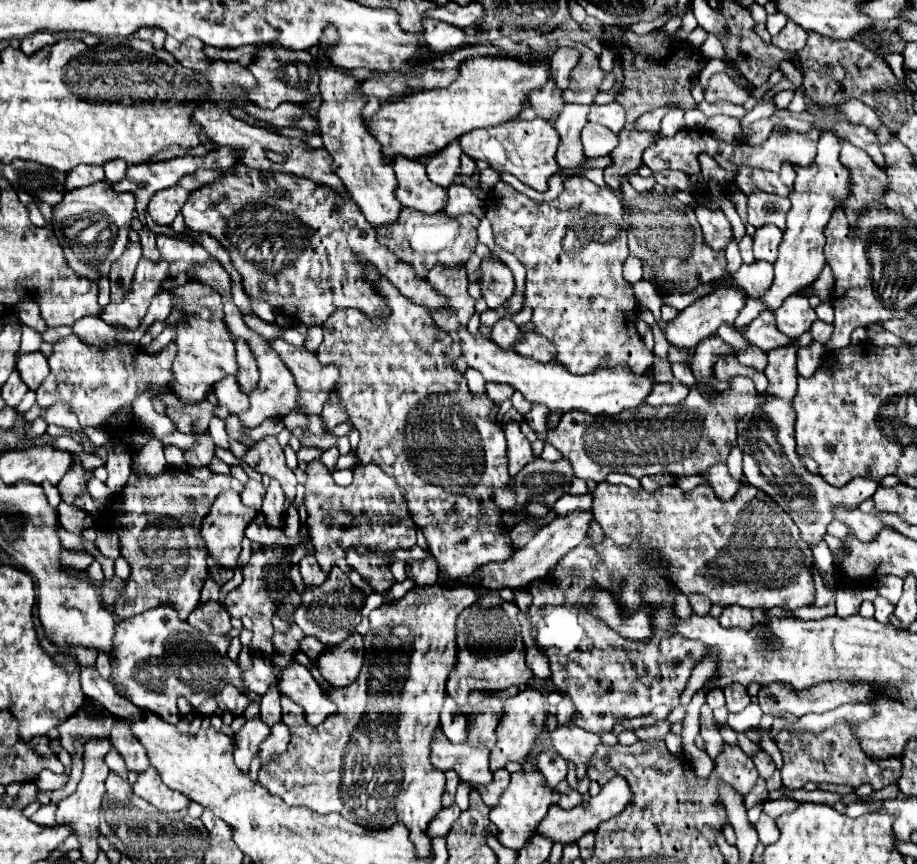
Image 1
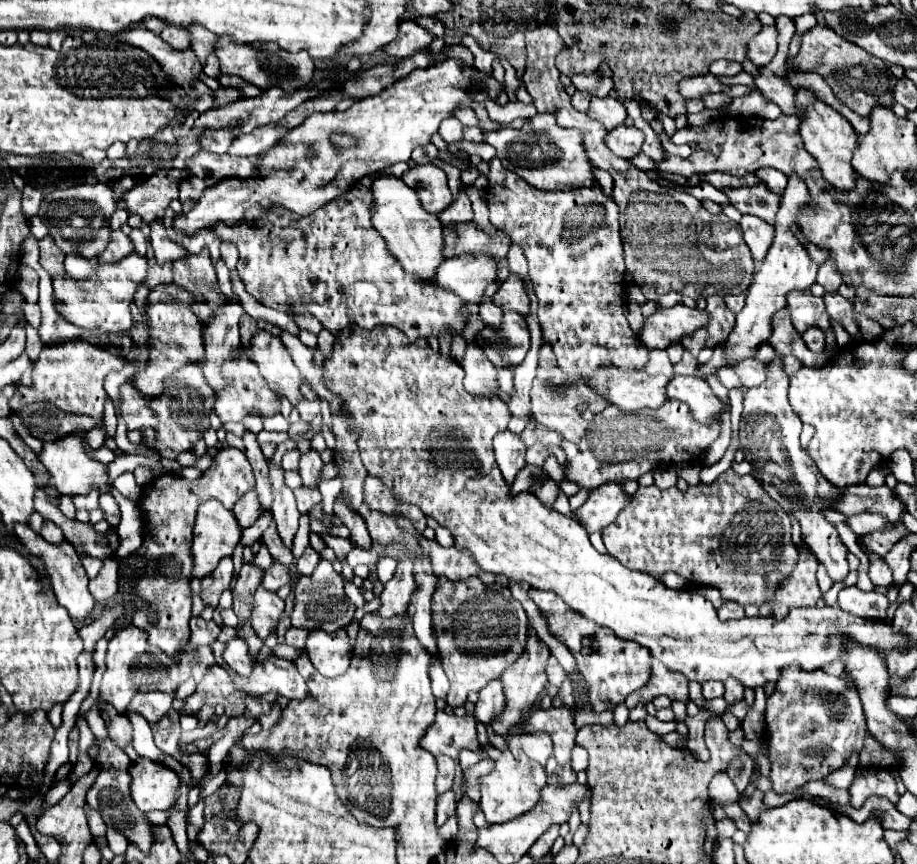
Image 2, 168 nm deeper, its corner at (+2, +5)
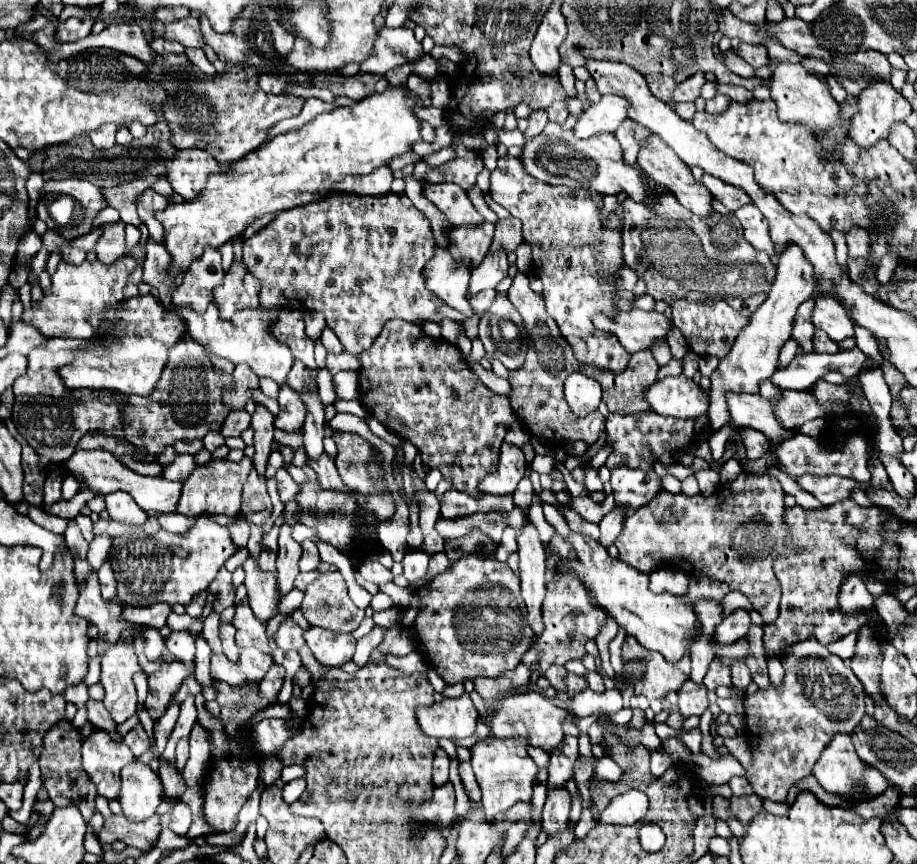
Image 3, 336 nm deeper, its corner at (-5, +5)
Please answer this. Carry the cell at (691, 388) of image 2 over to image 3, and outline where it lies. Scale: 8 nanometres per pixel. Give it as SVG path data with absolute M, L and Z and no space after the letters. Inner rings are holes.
M728 395L728 409L732 415L730 425L752 427L774 443L794 435L794 431L786 431L780 421L776 421L772 401L766 401L760 395Z

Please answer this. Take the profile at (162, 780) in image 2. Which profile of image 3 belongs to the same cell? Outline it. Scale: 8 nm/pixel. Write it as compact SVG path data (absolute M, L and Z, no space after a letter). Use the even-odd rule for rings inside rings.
M136 759L122 769L122 791L118 801L128 821L152 817L162 803L162 793L162 781L148 763Z

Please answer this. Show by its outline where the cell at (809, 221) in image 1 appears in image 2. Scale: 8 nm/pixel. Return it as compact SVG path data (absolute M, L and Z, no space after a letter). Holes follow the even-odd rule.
M789 177L789 185L783 193L783 201L777 213L777 221L775 221L775 237L773 237L773 245L769 247L767 257L759 263L757 267L757 275L753 279L753 285L747 291L747 301L743 311L737 315L737 325L733 329L733 333L729 335L729 339L725 341L725 351L727 351L727 365L733 367L737 365L741 359L749 359L755 357L755 351L759 349L759 345L763 345L769 335L771 335L771 319L773 315L783 309L787 305L787 293L791 291L805 291L815 283L815 275L817 275L817 265L809 259L805 247L797 241L797 237L791 231L791 225L795 225L795 217L797 211L801 211L801 207L809 201L809 191L803 183L801 177Z

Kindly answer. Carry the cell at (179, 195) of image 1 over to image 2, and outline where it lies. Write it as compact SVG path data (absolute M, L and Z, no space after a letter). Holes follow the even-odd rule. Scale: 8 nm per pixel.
M135 185L131 191L127 191L123 199L127 204L127 211L139 215L145 223L151 223L155 219L163 219L163 211L169 205L171 199L177 197L177 185Z

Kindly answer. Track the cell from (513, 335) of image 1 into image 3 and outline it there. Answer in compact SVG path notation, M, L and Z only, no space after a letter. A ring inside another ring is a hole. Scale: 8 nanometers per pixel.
M488 289L488 291L480 291L478 295L474 295L470 299L470 305L476 315L484 315L488 311L488 307L494 303L494 299L496 299L496 291Z

